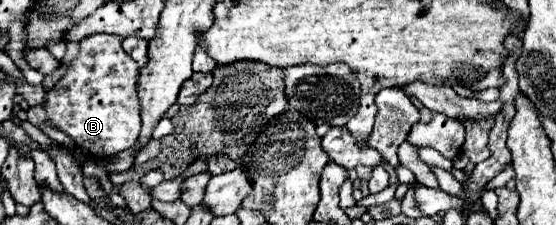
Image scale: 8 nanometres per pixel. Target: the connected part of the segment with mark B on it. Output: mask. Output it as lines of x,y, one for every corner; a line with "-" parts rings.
105,33
83,39
79,43
79,55
71,61
57,85
45,95
45,103
27,111
29,123
41,125
49,121
95,159
109,159
133,147
141,133
141,105
137,103
139,65
125,55
121,41
121,37

